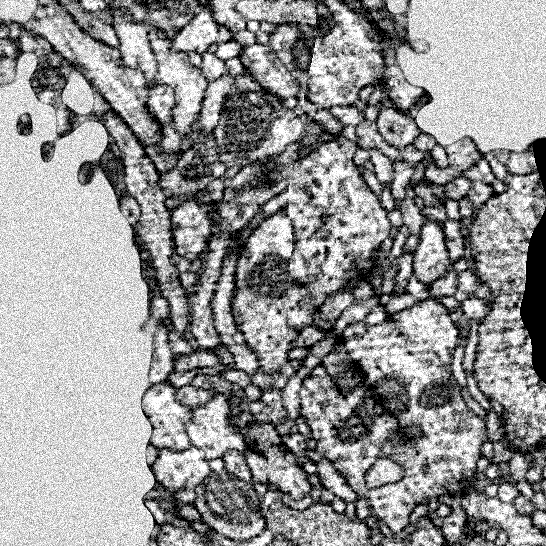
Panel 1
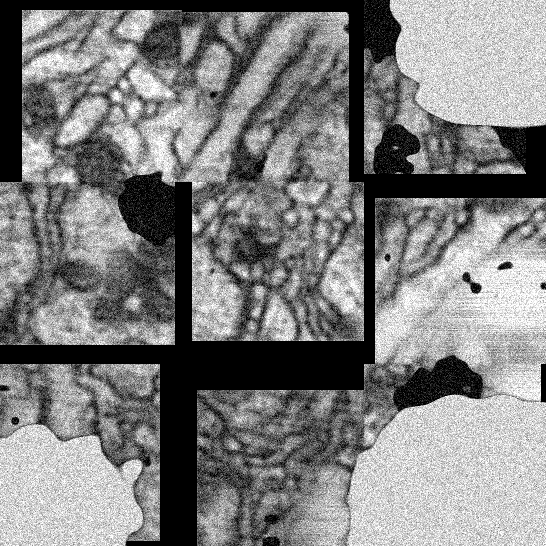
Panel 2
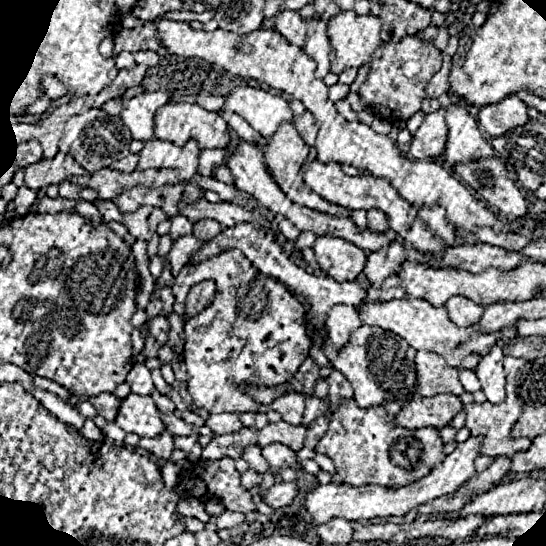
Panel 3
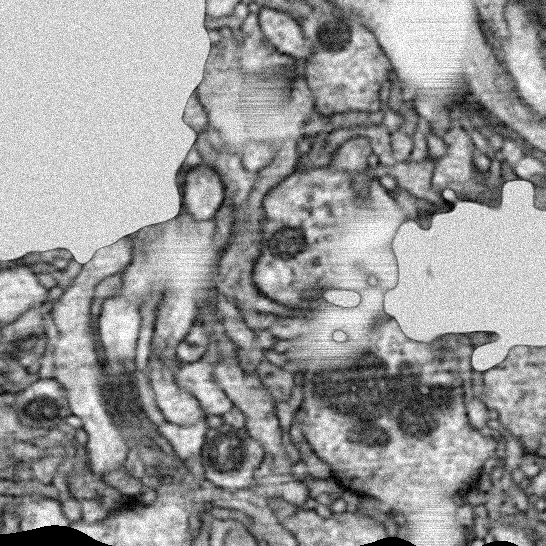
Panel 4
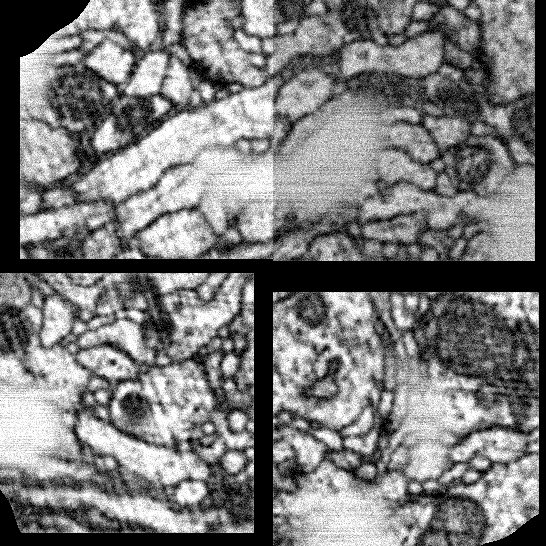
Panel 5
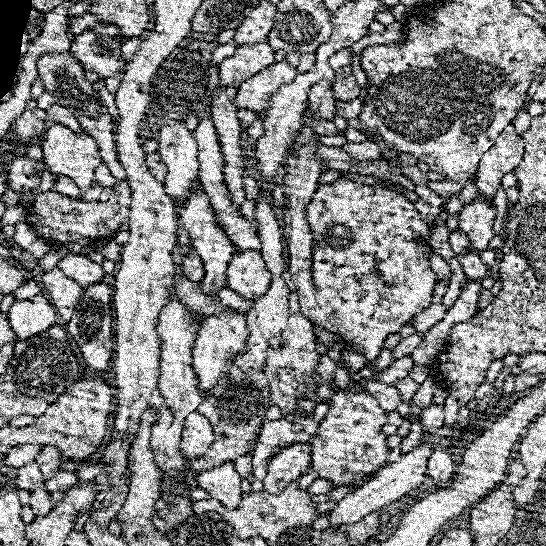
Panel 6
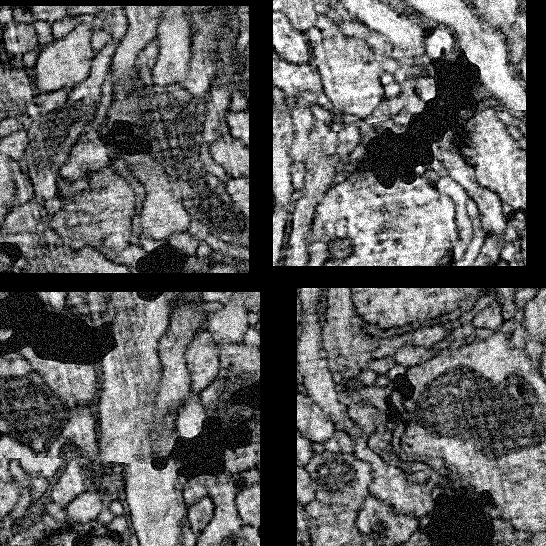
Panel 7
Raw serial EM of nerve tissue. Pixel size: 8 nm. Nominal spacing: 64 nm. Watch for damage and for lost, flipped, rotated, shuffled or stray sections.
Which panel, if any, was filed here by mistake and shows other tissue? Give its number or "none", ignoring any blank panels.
none

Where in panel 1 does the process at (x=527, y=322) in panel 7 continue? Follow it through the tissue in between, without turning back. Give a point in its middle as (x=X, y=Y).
(x=431, y=260)

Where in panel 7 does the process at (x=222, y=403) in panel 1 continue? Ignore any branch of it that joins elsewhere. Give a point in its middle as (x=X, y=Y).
(x=309, y=419)

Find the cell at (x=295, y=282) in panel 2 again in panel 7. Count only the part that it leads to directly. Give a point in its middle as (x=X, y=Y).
(x=522, y=298)

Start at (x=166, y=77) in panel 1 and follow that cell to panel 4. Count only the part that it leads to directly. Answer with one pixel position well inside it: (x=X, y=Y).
(x=219, y=80)

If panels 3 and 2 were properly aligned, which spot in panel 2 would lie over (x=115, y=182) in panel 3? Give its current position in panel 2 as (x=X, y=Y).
(x=284, y=526)

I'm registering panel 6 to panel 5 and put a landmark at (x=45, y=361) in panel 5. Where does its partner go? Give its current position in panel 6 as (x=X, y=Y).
(x=252, y=520)

